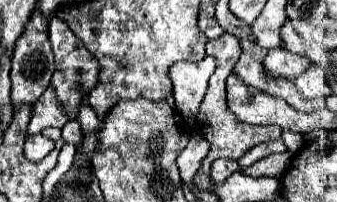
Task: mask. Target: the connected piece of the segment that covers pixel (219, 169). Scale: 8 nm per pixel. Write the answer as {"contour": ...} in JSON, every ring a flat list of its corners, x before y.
{"contour":[[218,159,212,164,211,177,216,184,222,184,232,173,240,170,236,161]]}

